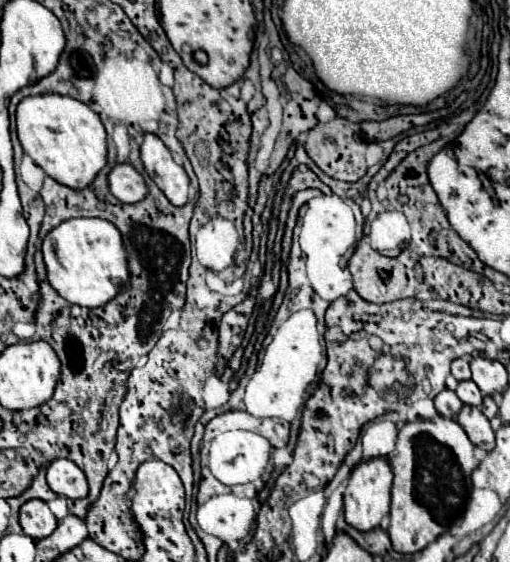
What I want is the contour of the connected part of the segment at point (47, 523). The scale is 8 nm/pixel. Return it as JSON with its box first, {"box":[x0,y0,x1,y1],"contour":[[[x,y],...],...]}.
{"box":[19,499,57,539],"contour":[[[29,499],[19,511],[19,523],[25,535],[33,539],[47,537],[57,527],[57,519],[43,499]]]}

